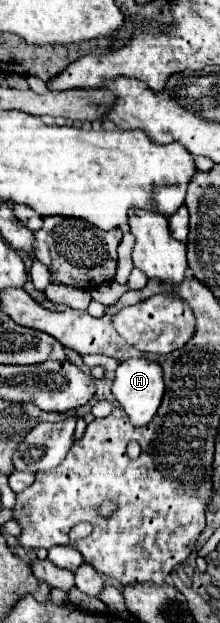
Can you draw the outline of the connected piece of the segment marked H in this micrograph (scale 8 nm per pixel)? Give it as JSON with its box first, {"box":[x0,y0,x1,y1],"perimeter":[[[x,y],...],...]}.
{"box":[111,359,165,427],"perimeter":[[[127,359],[127,361],[119,363],[111,391],[113,391],[113,397],[119,401],[119,405],[123,407],[123,411],[127,413],[131,425],[135,425],[135,427],[147,425],[153,419],[153,415],[157,413],[159,403],[165,393],[161,365],[153,363],[149,359]]]}

